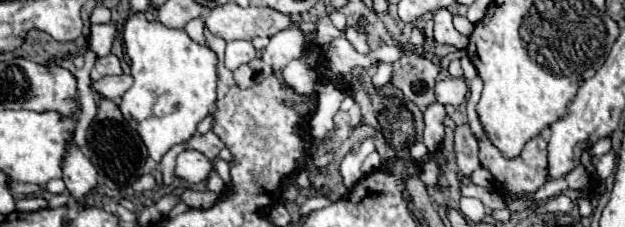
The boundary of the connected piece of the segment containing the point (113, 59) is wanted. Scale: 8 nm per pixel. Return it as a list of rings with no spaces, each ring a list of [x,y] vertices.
[[[109,54],[105,58],[97,58],[93,70],[91,70],[91,78],[97,80],[97,78],[103,78],[107,74],[121,74],[121,66],[119,66],[119,60],[117,56]]]

